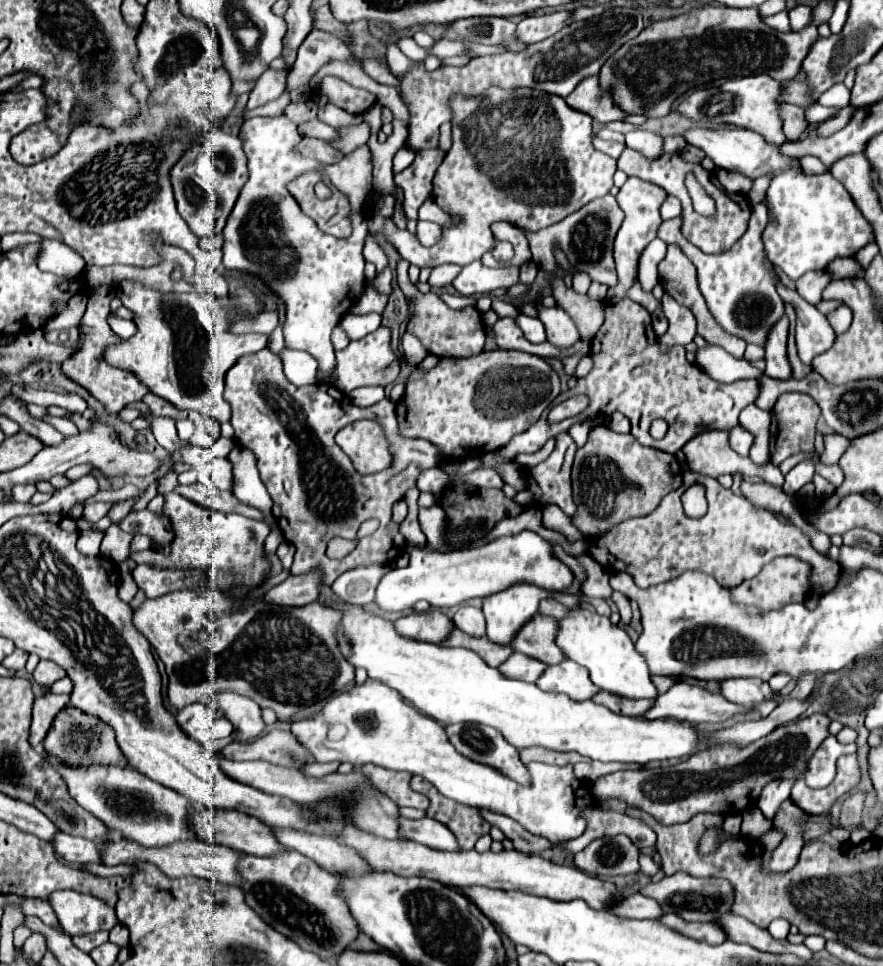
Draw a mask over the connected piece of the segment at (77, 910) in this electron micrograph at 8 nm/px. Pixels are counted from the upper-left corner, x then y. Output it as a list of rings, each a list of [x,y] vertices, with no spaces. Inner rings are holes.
[[[55,891],[49,899],[53,911],[57,913],[59,925],[69,937],[95,933],[99,929],[115,927],[115,909],[107,907],[103,899],[75,893],[75,891]]]

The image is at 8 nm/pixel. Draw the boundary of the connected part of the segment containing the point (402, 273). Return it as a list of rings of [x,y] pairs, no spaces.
[[[399,259],[397,261],[397,283],[401,291],[405,293],[405,297],[407,297],[407,269],[409,269],[409,263],[405,259]]]

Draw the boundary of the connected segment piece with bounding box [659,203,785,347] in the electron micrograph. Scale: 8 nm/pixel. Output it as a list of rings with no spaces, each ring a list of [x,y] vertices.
[[[757,203],[753,207],[745,235],[729,251],[717,255],[705,255],[699,247],[685,241],[681,233],[675,233],[675,225],[671,227],[671,223],[673,221],[661,223],[659,239],[677,245],[687,255],[687,259],[695,265],[699,291],[705,297],[707,307],[715,317],[715,321],[721,325],[725,333],[731,333],[747,343],[755,343],[763,347],[767,339],[767,331],[771,331],[771,327],[785,313],[783,299],[775,289],[775,285],[779,283],[779,275],[771,267],[767,267],[767,253],[763,251],[763,239],[761,239],[767,225],[767,205]]]

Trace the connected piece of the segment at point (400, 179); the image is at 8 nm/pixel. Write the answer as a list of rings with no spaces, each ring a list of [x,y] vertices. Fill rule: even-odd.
[[[441,149],[419,151],[415,161],[405,171],[395,175],[397,187],[403,189],[403,209],[409,219],[417,221],[419,207],[431,197],[433,177],[443,161],[443,155],[445,153]]]

